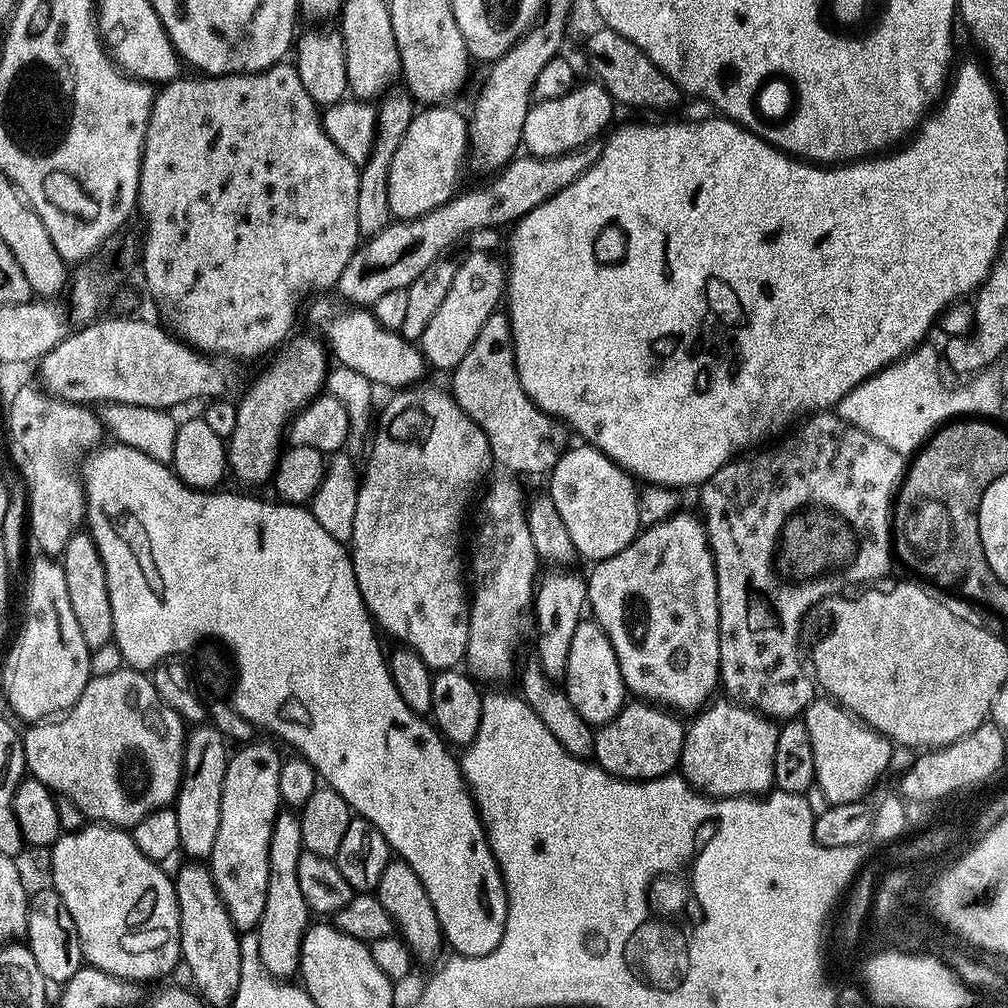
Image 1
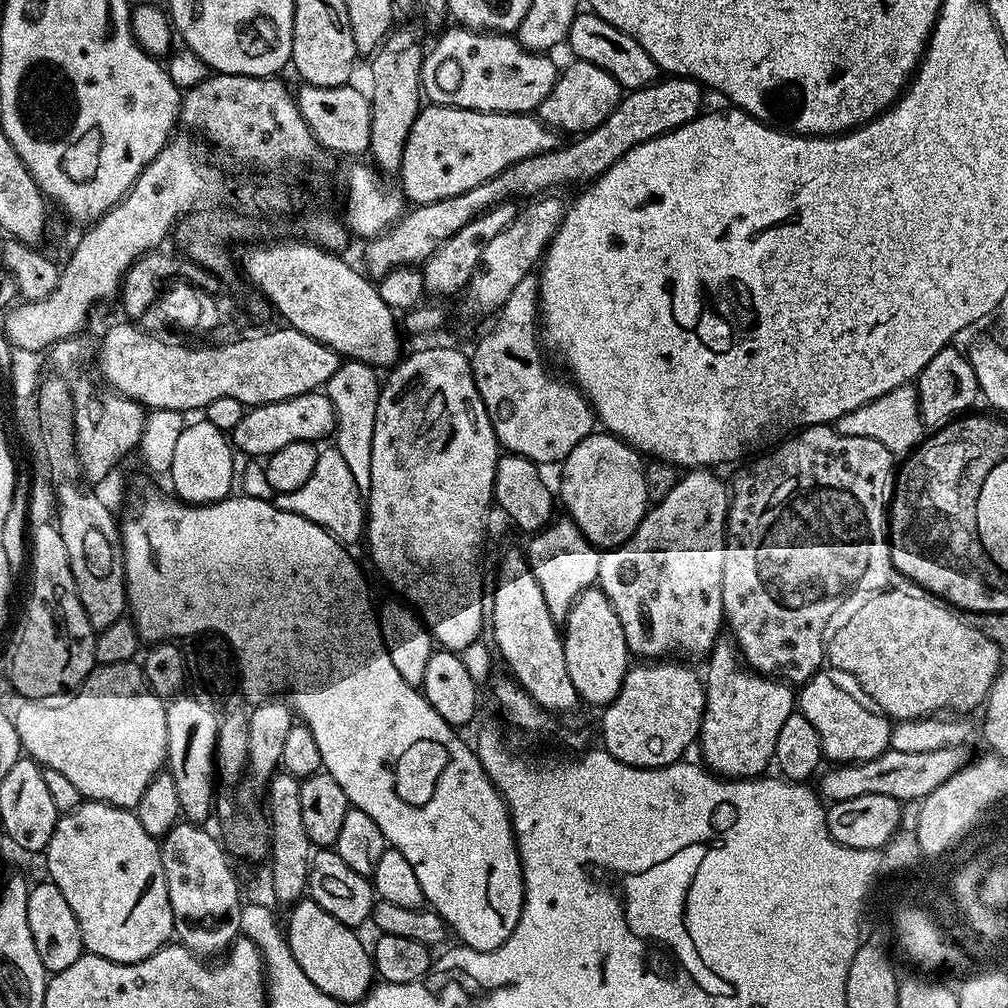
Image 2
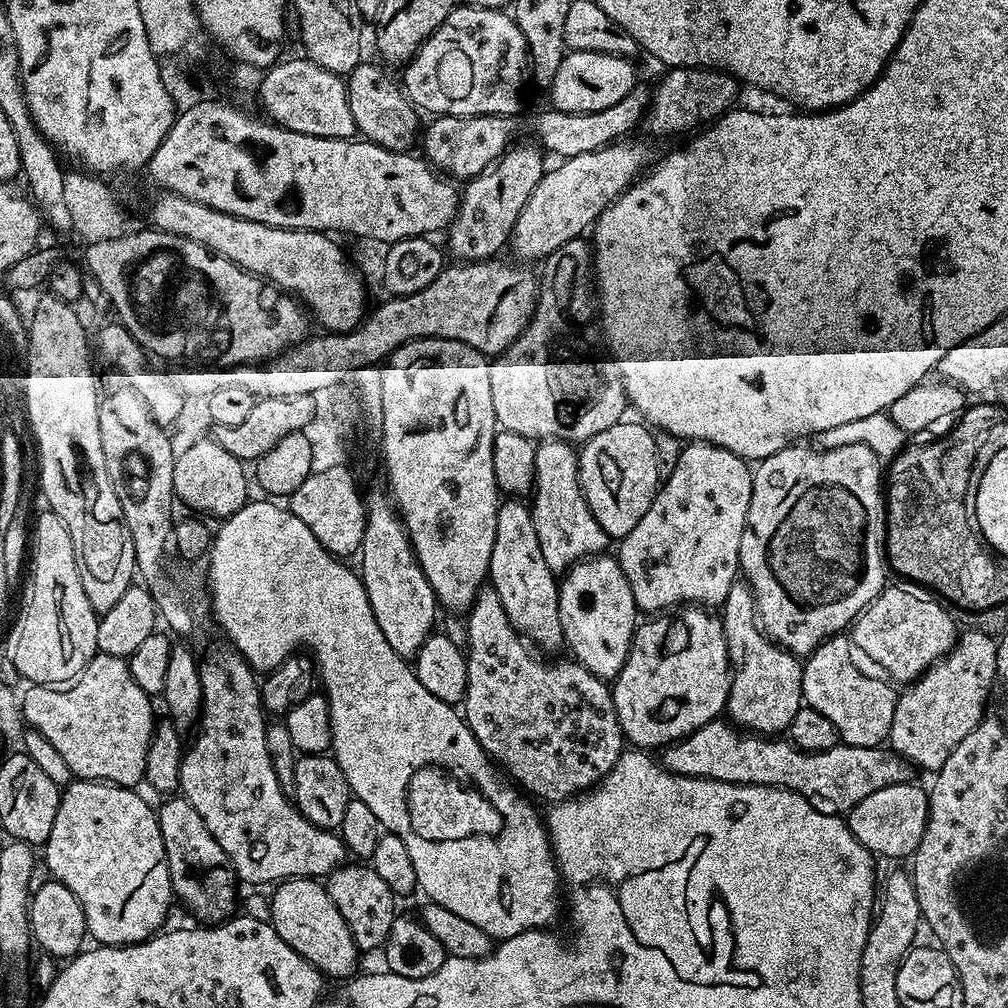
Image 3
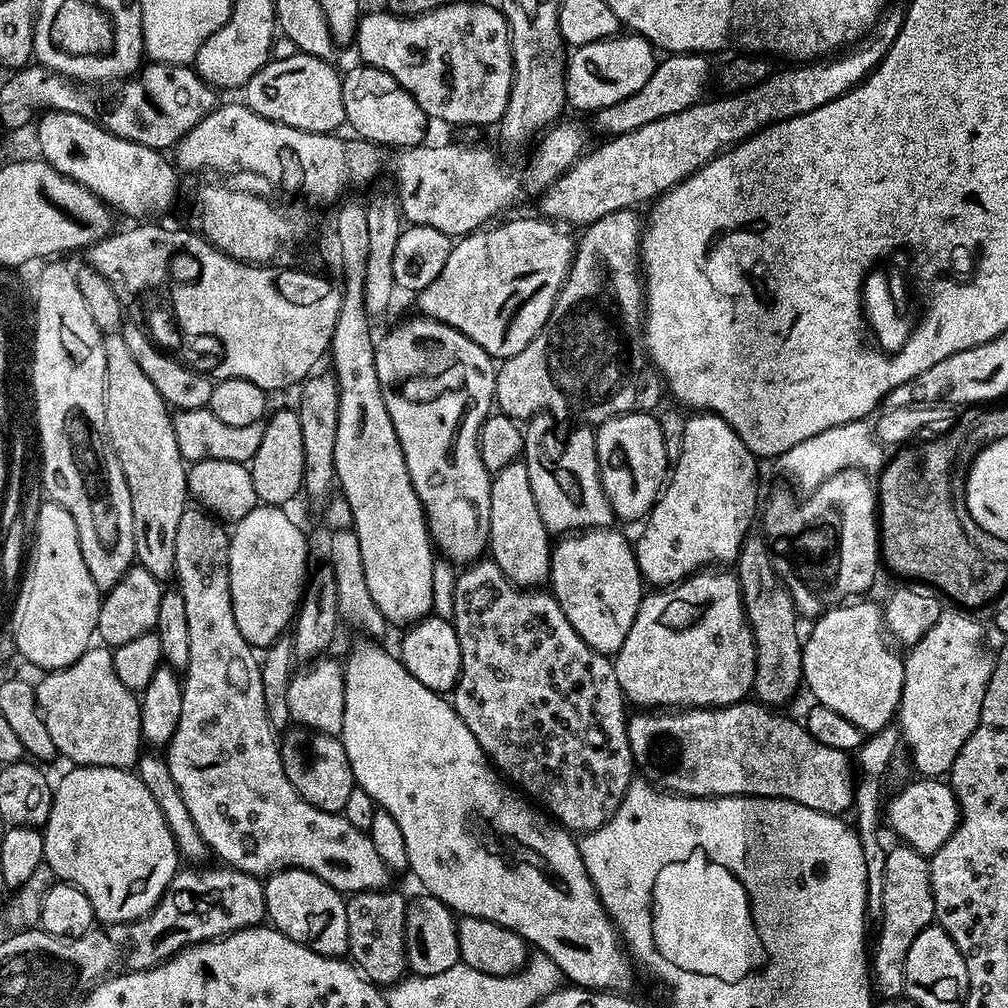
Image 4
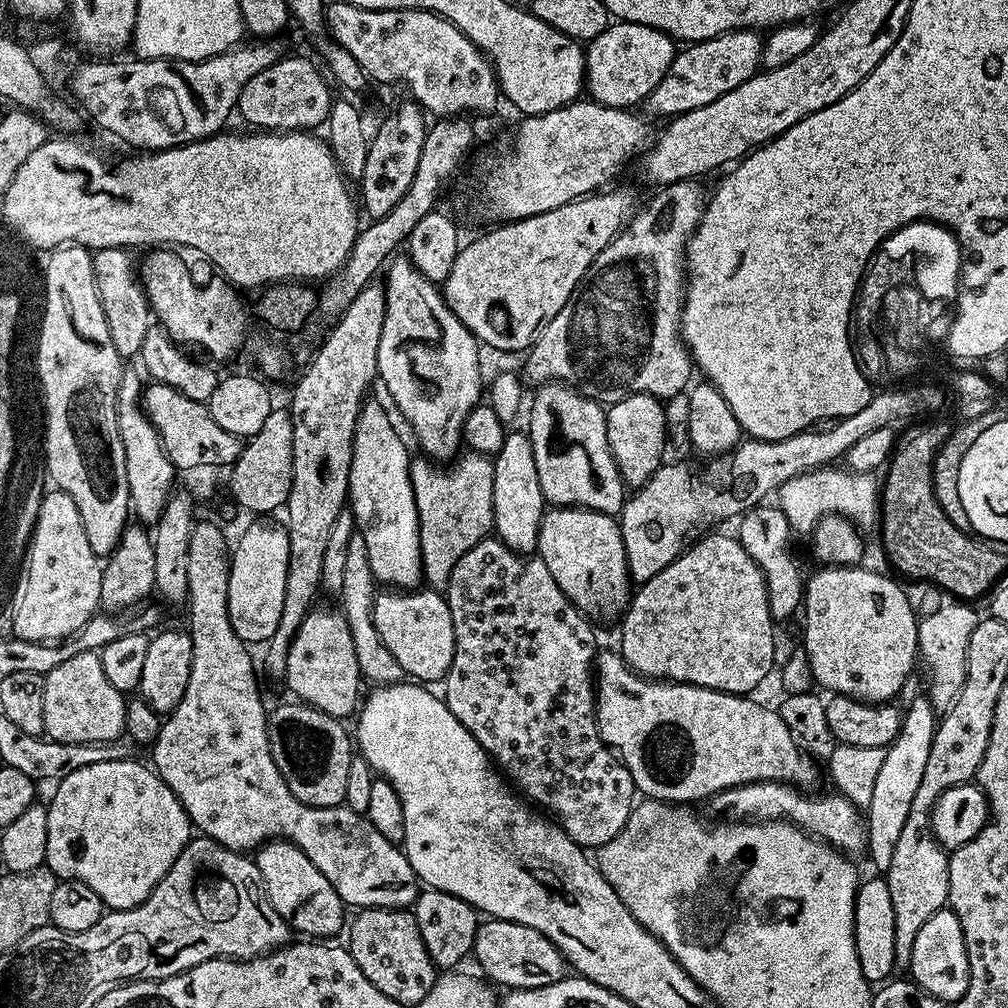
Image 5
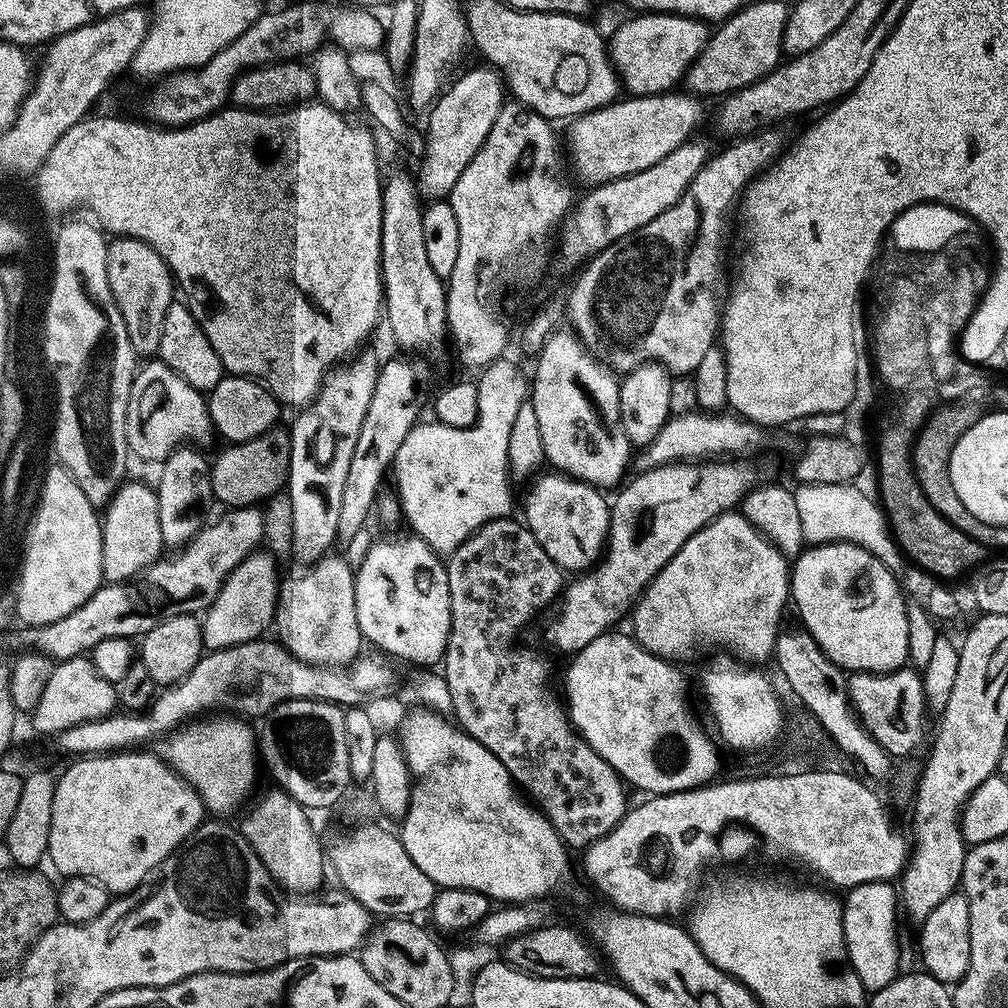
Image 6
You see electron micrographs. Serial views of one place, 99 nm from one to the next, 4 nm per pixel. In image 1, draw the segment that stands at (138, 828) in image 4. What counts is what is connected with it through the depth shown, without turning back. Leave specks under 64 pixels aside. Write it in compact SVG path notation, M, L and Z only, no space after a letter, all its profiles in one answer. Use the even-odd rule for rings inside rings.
M99 822L85 823L83 828L77 832L66 832L61 835L60 839L52 845L53 866L51 868L51 887L62 898L62 902L66 902L66 910L70 910L70 918L74 918L74 926L78 930L78 942L80 949L84 955L84 960L89 965L98 970L102 970L111 976L117 976L123 980L133 982L145 982L144 980L156 980L159 976L164 976L171 970L175 964L181 963L180 955L180 911L178 910L178 902L176 901L176 885L173 877L163 872L161 865L155 860L146 858L146 854L142 854L142 850L138 850L138 846L134 842L131 831L122 828L113 828L110 824L102 824Z

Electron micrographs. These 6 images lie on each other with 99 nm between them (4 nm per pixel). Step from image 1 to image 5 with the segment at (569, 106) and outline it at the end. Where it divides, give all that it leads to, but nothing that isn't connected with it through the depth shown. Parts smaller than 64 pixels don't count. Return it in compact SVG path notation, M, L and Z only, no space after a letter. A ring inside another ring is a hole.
M623 22L609 23L598 38L586 44L584 79L587 95L597 104L631 109L643 102L658 82L662 82L677 53L678 48L672 37L656 28Z

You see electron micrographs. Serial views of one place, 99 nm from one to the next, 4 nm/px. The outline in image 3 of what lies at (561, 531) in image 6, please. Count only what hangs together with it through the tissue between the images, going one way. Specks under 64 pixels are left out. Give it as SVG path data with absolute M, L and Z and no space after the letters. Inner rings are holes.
M601 554L581 559L563 573L559 581L560 597L558 598L558 614L562 622L564 644L569 648L571 659L575 660L590 674L605 682L615 681L617 674L628 657L632 645L632 633L638 627L638 609L634 602L634 594L630 590L630 582L626 582L626 574L622 574L619 559L612 554Z

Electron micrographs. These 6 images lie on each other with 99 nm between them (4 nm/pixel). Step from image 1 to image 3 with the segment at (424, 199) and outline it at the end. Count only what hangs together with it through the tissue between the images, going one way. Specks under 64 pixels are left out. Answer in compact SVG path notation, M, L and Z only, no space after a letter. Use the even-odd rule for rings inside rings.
M637 82L622 98L622 102L614 102L607 110L594 110L590 114L574 114L573 112L557 112L547 110L536 120L536 136L539 147L545 153L553 152L556 158L567 158L578 154L590 154L594 150L604 148L607 144L617 143L632 132L643 121L644 114L648 110L650 99L649 85ZM436 116L433 121L428 133L422 136L423 155L433 168L460 182L482 174L490 162L508 149L513 143L517 122L510 116Z

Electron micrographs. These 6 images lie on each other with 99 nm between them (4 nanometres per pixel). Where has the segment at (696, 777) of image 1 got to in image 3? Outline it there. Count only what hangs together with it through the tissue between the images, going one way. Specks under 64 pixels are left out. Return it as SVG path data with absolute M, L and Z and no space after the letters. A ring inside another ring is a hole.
M747 583L730 586L730 594L726 594L718 615L724 623L732 673L727 719L741 730L769 738L787 733L790 722L794 722L794 714L798 714L804 704L801 661L764 635L763 628L754 619L754 597Z

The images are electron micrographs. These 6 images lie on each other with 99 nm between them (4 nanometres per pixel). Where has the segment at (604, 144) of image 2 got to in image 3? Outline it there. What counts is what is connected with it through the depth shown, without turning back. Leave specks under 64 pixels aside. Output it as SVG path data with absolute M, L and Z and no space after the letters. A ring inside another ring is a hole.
M674 68L669 69L666 74L666 76L661 78L660 85L651 89L648 110L645 112L642 121L642 128L645 128L652 136L668 136L688 131L688 133L691 133L696 127L719 119L737 103L735 100L740 92L740 88L742 89L741 83L736 77L728 72L716 69Z

